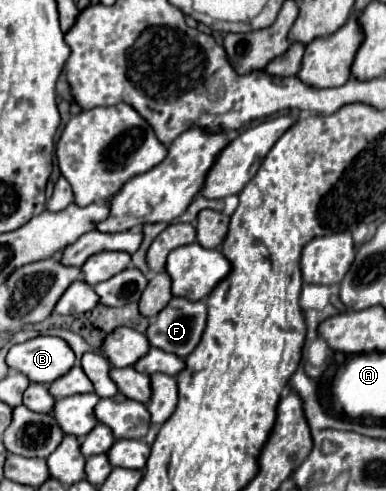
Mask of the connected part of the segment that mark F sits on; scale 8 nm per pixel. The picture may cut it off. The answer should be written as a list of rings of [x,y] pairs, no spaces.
[[[172,297],[170,303],[148,325],[146,337],[152,347],[188,357],[200,343],[206,327],[206,303],[186,297]]]

